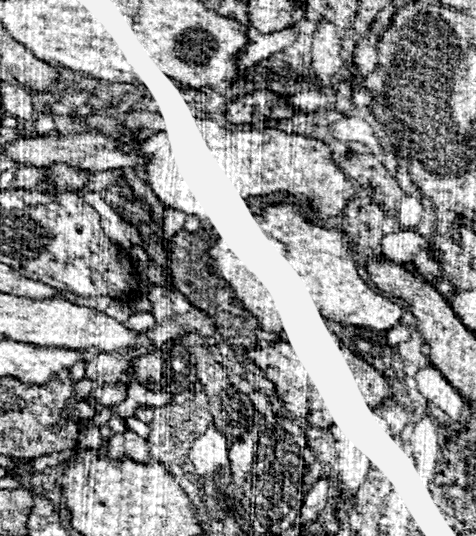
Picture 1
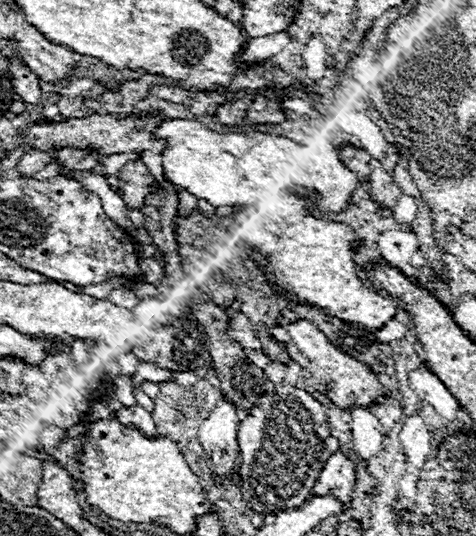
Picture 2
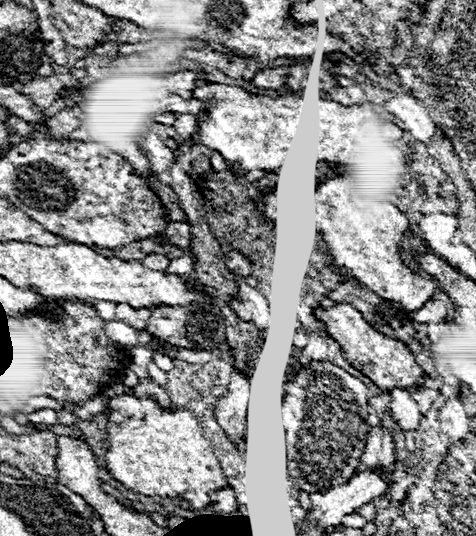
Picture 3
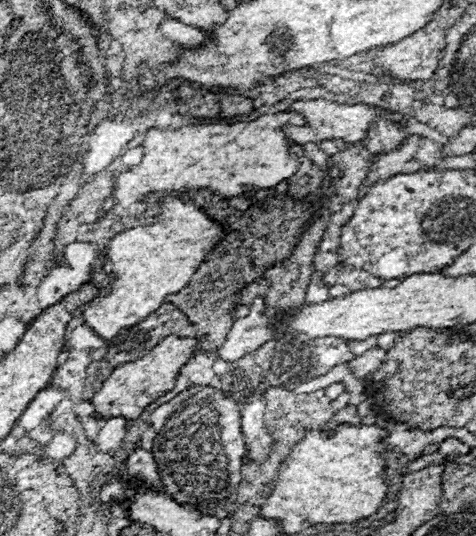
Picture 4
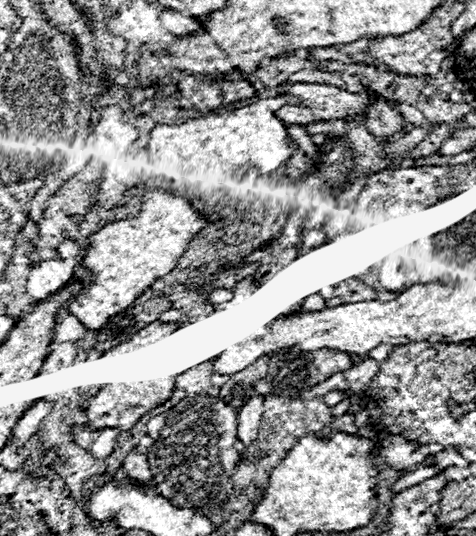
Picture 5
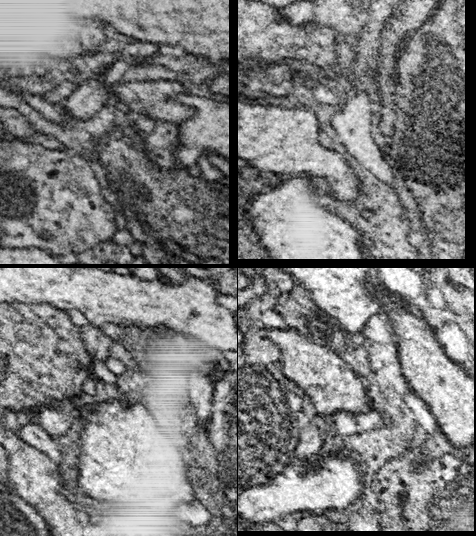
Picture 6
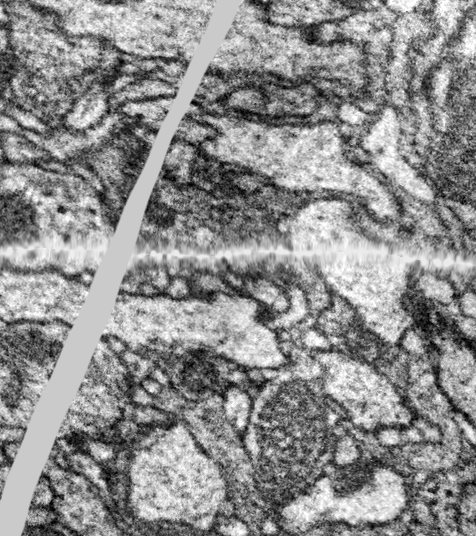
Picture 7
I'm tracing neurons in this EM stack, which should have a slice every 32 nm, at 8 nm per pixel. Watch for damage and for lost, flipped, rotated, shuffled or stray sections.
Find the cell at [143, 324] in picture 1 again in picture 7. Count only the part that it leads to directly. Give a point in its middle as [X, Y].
[180, 286]

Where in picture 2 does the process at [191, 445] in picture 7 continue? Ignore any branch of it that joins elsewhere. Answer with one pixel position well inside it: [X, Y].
[141, 480]

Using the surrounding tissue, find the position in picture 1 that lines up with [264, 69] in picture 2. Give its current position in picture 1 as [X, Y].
[274, 65]

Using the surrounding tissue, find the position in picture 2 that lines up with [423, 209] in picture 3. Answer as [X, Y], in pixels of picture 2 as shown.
[383, 229]

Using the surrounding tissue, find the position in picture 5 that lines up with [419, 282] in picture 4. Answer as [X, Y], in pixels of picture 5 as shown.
[417, 294]

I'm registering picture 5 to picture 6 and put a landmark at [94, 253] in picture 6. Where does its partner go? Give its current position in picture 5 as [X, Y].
[357, 289]

